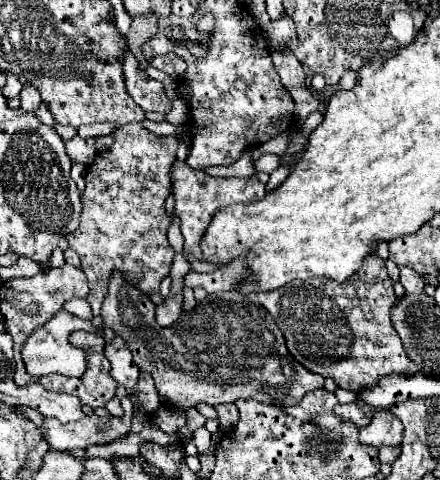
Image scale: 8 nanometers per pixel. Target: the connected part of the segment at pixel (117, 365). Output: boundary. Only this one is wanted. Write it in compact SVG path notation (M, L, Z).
M116 337L116 339L112 341L112 345L106 347L104 355L106 355L106 359L108 359L110 365L112 365L112 369L110 369L112 379L114 379L118 385L122 385L122 387L134 389L140 371L136 369L134 361L132 361L132 355L128 353L128 349L124 349L124 343L120 341L120 337Z

